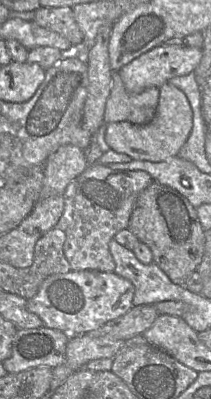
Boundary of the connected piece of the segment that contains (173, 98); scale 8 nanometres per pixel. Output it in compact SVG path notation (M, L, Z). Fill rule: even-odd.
M168 82L159 90L157 111L149 124L136 125L128 121L107 123L105 138L112 150L127 154L134 160L150 162L161 162L178 155L191 133L193 111L185 93L176 86Z

